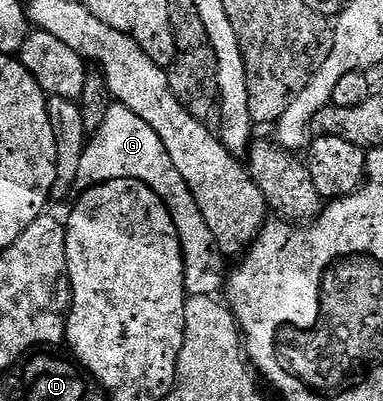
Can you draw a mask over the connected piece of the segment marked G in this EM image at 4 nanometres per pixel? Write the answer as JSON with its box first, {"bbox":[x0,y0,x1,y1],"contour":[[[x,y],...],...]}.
{"bbox":[74,104,225,296],"contour":[[[112,104],[105,116],[105,122],[100,130],[83,147],[81,165],[77,167],[77,180],[74,189],[82,192],[92,190],[113,180],[132,178],[143,182],[169,208],[173,216],[173,224],[179,233],[179,243],[183,249],[183,267],[185,268],[185,288],[190,296],[215,296],[224,289],[225,259],[219,253],[213,234],[205,224],[197,201],[193,198],[189,187],[174,168],[161,137],[141,117],[135,115],[129,108]]]}

